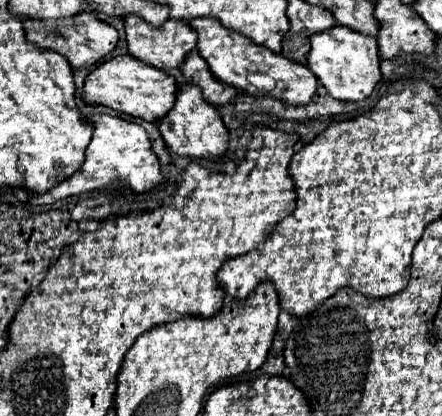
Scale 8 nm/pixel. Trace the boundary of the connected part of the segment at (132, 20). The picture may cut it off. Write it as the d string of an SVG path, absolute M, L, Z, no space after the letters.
M129 15L125 17L125 33L127 33L127 47L129 53L133 57L137 57L139 61L153 65L157 69L173 69L173 67L181 67L187 53L195 49L197 45L197 33L185 23L185 21L171 21L167 19L165 25L161 27L153 27L147 21L143 21L137 15Z

